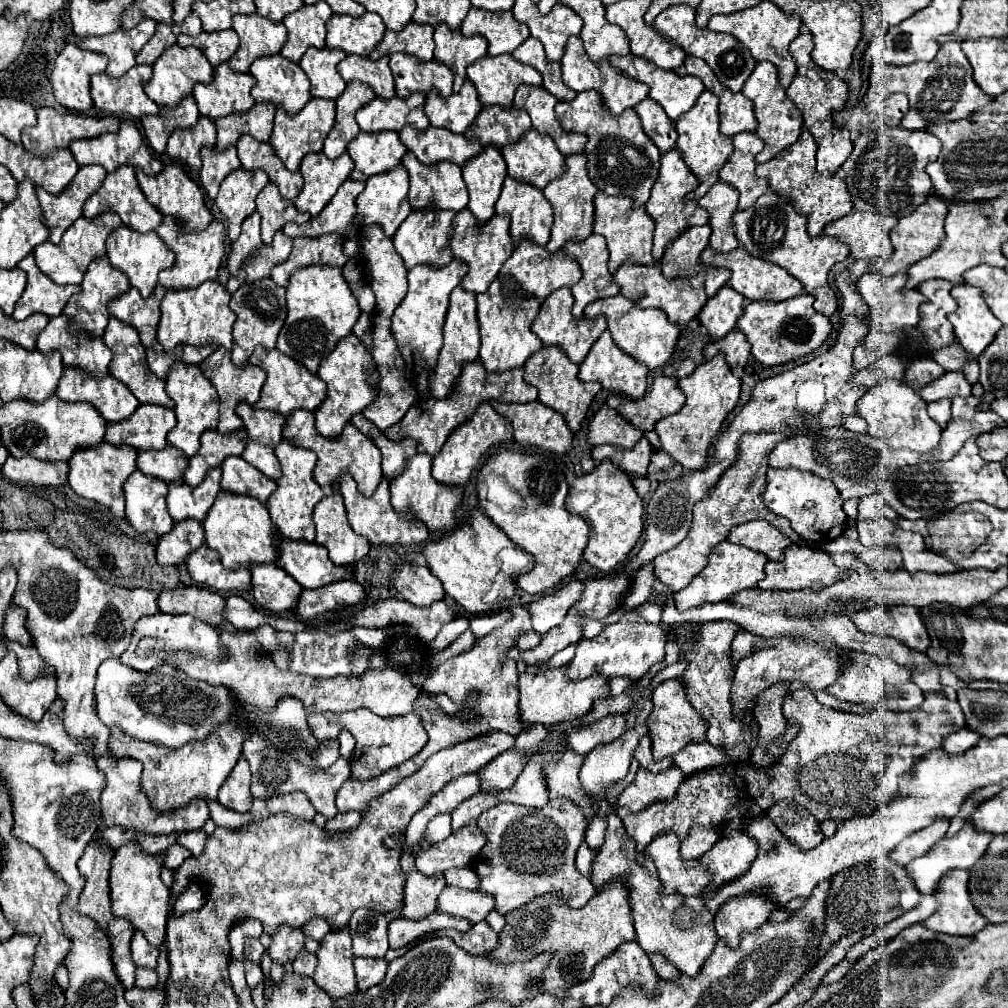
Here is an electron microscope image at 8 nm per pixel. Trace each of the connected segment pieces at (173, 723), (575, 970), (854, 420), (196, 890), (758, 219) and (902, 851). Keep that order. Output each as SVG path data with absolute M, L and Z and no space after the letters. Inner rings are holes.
M107 659L97 669L95 684L97 713L99 719L107 727L117 727L121 733L129 735L137 741L147 741L153 745L163 745L169 749L179 749L185 743L191 741L203 741L211 731L215 731L217 725L229 721L229 713L233 713L233 707L237 707L237 699L227 687L213 687L207 681L197 681L187 677L183 671L173 669L171 665L161 665L149 673L135 671L127 665L123 665L119 659Z
M615 877L615 881L609 881L607 885L603 885L603 889L599 889L599 893L583 909L571 909L569 905L563 905L561 899L537 897L535 901L523 905L523 909L515 909L515 911L507 913L507 925L499 933L499 945L491 953L491 957L499 959L501 963L513 963L513 961L529 961L531 957L535 957L537 953L543 953L543 951L553 951L555 957L551 959L547 971L543 973L543 989L549 993L555 993L555 995L563 995L567 987L589 979L593 973L593 967L601 959L605 959L609 953L613 953L617 949L617 945L634 939L635 928L627 885L623 885L621 877Z
M844 415L843 422L844 427L850 431L861 434L867 433L867 424L865 420L859 415Z
M193 881L191 887L187 887L187 891L183 891L181 897L177 897L173 909L179 915L179 913L187 913L187 911L197 911L203 907L203 903L205 903L203 887L201 887L201 883Z
M767 191L761 195L753 207L747 211L735 213L733 215L733 225L735 225L735 235L751 253L753 257L763 257L765 261L771 261L783 269L787 269L789 275L799 279L809 295L815 297L815 311L823 313L825 317L831 317L837 311L837 297L833 289L829 287L827 275L831 267L839 261L845 261L849 255L849 247L837 241L835 237L829 235L819 235L819 237L809 237L807 235L807 219L795 209L783 201L783 197L775 197L775 193Z
M937 819L931 827L925 827L921 831L917 831L915 835L907 837L905 841L901 841L901 845L893 851L893 859L901 865L913 861L915 857L923 855L927 849L931 849L931 845L935 845L939 839L945 837L945 831L947 831L949 823L947 821L941 821Z

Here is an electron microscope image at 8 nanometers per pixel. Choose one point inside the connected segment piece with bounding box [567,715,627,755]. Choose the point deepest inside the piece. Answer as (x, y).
(605, 730)

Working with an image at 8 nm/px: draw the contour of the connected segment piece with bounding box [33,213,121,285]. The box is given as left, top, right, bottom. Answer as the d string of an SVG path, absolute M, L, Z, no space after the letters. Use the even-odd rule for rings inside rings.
M105 213L93 221L81 217L65 231L61 245L53 245L51 241L45 241L43 245L39 245L35 249L33 255L35 255L37 267L59 285L81 285L87 265L91 261L107 255L107 239L115 229L119 229L119 225L121 225L121 221L119 221L119 217L115 217L115 213Z

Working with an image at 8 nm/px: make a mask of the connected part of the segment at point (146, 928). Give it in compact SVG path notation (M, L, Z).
M129 843L123 849L115 851L109 873L109 889L111 889L111 913L115 917L123 917L131 921L135 931L141 931L145 939L153 947L161 947L165 939L165 921L167 921L167 899L169 887L159 879L159 869L163 859L159 855L147 855L139 849L139 845Z

